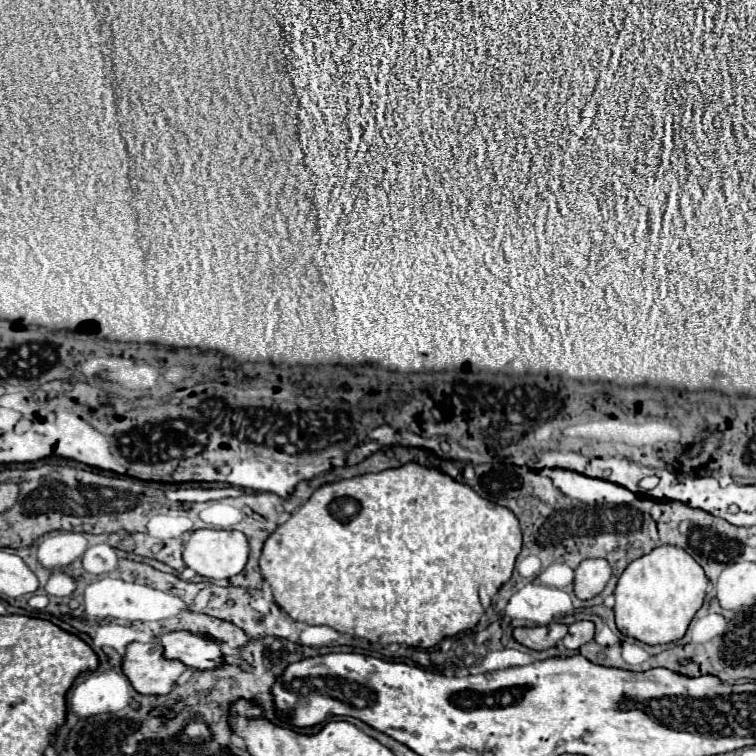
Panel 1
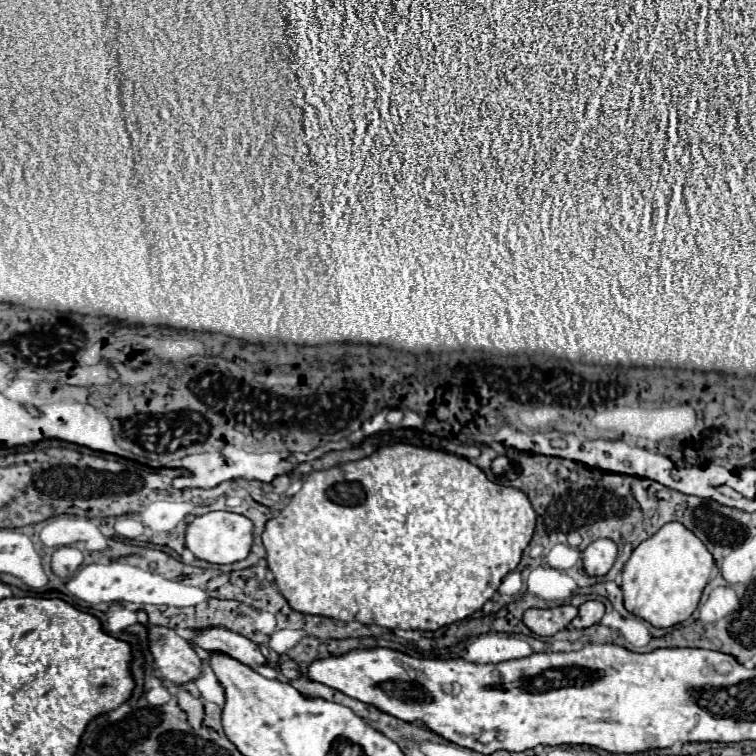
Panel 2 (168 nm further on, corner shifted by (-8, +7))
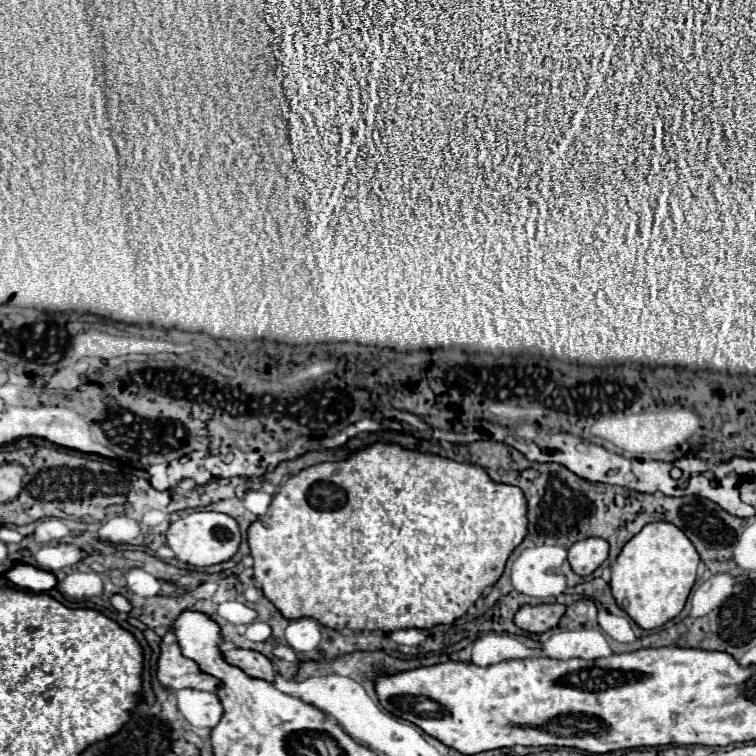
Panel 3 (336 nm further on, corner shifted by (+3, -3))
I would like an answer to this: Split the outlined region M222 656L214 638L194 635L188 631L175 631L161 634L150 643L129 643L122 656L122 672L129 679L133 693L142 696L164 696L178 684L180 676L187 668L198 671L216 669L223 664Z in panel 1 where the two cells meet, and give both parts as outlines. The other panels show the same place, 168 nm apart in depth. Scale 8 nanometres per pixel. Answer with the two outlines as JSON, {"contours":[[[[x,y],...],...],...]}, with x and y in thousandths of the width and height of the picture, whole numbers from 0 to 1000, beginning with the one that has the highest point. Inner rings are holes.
{"contours":[[[[231,835],[213,839],[209,845],[216,856],[216,869],[235,872],[247,884],[267,888],[295,878],[294,861],[283,844]]],[[[210,845],[200,847],[198,851],[171,851],[163,865],[163,892],[171,898],[176,917],[188,921],[217,921],[222,919],[228,910],[235,905],[238,894],[247,882],[235,872],[220,872],[216,869],[216,856]]]]}

